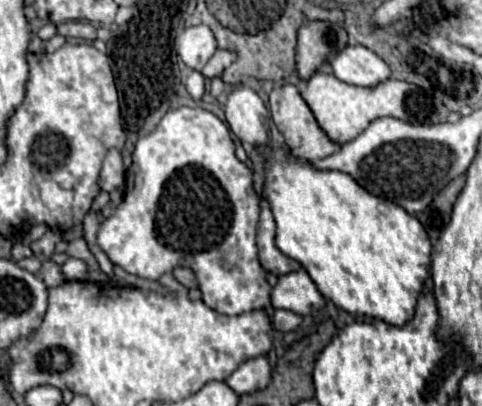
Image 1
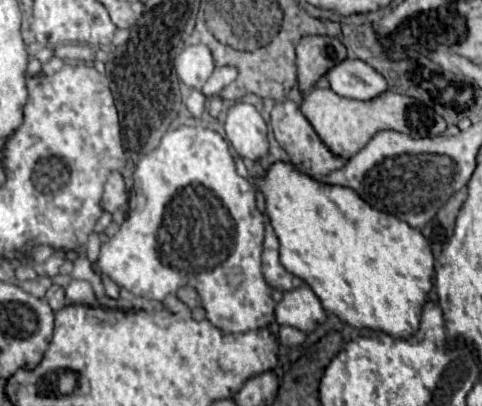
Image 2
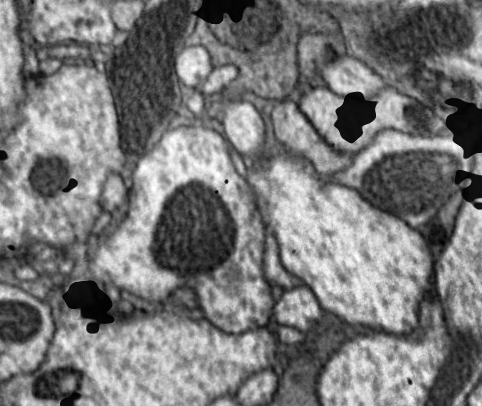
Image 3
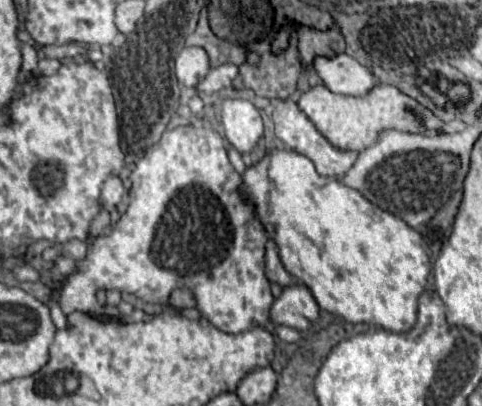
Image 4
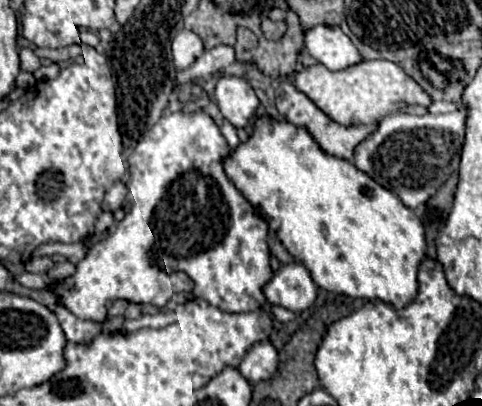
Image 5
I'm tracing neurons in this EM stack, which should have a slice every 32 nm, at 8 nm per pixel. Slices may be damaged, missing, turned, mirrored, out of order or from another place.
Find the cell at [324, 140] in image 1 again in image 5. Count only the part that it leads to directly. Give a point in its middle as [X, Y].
[339, 141]

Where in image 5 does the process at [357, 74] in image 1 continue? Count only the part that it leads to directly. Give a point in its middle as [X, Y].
[327, 44]

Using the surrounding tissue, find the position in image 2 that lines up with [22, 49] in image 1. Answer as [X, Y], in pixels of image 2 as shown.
[22, 72]

